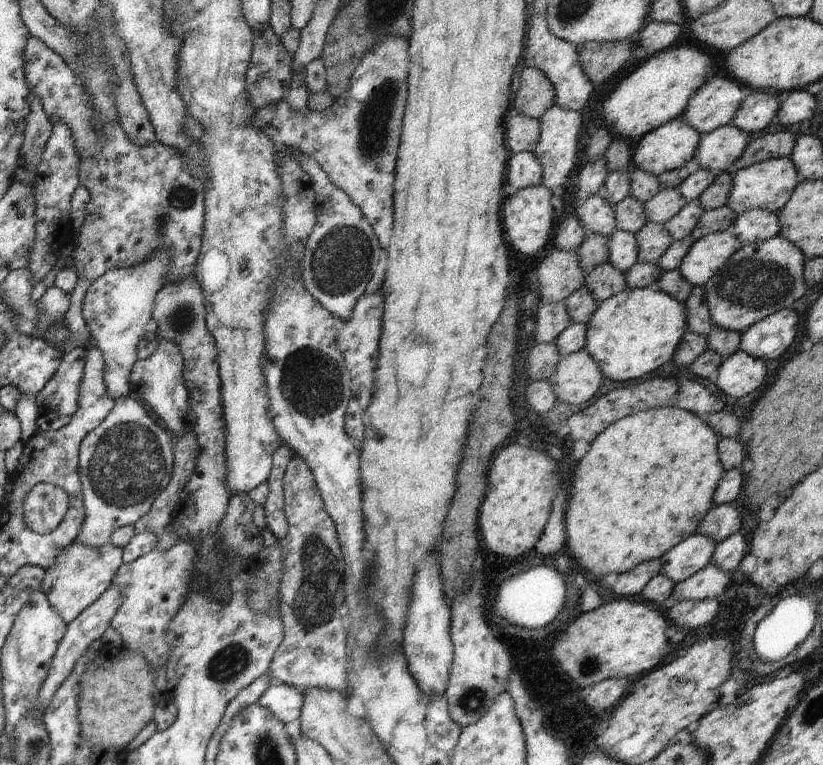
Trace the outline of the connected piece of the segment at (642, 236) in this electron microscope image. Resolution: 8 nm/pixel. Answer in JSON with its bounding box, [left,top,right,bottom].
[635,223,674,263]

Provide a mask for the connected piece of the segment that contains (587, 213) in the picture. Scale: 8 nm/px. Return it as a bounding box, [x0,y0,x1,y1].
[576,194,615,237]

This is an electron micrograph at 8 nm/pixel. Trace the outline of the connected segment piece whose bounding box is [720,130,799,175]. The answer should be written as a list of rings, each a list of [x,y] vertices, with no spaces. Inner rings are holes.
[[[782,130],[752,139],[746,145],[742,156],[736,162],[728,165],[725,172],[720,173],[733,175],[737,170],[752,166],[754,163],[789,157],[798,137],[796,134],[788,132],[788,130]]]

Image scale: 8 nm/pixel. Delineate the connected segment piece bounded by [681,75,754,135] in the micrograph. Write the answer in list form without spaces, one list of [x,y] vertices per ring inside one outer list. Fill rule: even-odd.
[[[711,75],[688,99],[688,104],[681,116],[694,130],[697,130],[701,135],[705,135],[715,128],[730,125],[742,101],[753,92],[754,89],[752,87],[743,85],[736,79],[730,80],[726,76]]]

